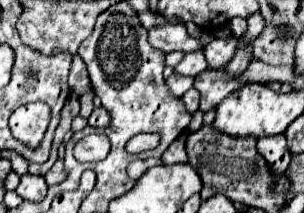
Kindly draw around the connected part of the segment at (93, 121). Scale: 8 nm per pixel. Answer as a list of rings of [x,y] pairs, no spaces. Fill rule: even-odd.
[[[97,107],[91,117],[89,117],[89,125],[91,127],[97,127],[97,129],[103,129],[109,125],[109,113],[103,109],[103,107]]]

